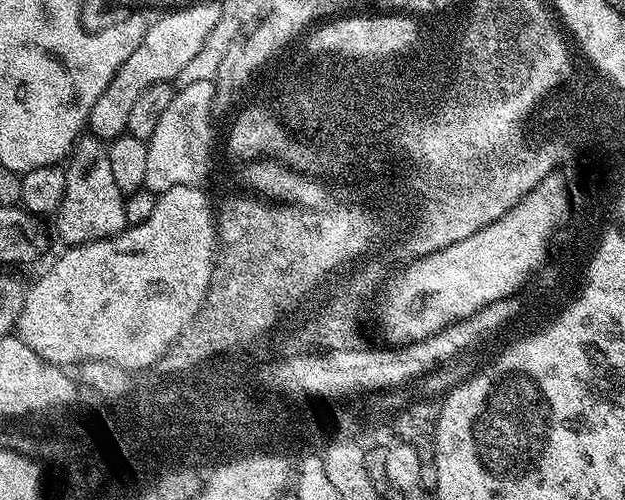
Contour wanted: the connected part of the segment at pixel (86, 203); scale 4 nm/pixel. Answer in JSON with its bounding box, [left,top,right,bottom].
[54,133,128,246]

